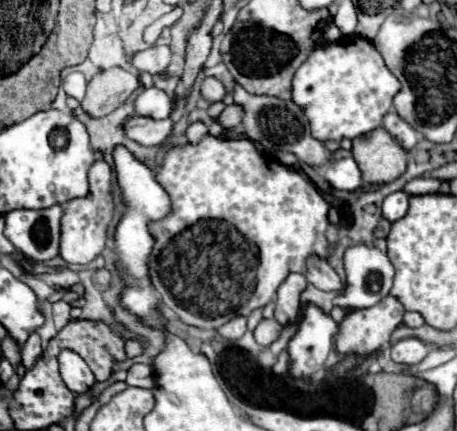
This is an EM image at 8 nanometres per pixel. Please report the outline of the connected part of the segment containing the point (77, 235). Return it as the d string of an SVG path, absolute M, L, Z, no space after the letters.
M95 161L89 169L89 195L81 199L73 199L63 207L61 217L61 249L59 255L67 263L91 263L95 257L99 257L107 243L107 229L113 221L113 181L115 175L111 167L105 161Z

